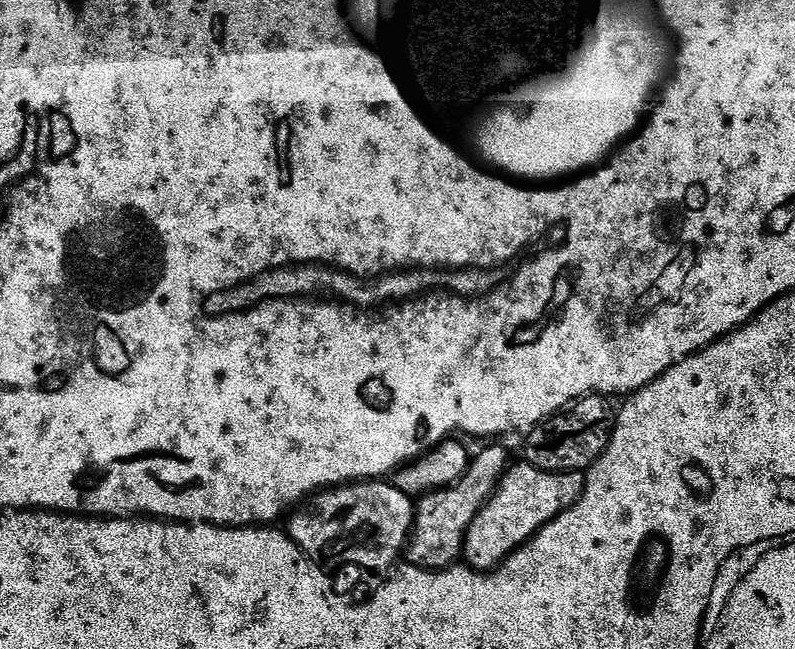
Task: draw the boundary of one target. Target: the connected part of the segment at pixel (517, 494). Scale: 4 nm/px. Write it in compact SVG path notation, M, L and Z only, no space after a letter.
M527 462L513 463L508 473L500 479L496 492L488 505L470 522L464 539L463 563L473 573L488 574L501 567L512 553L526 544L539 528L546 528L553 520L584 496L583 472L547 472L530 466Z

